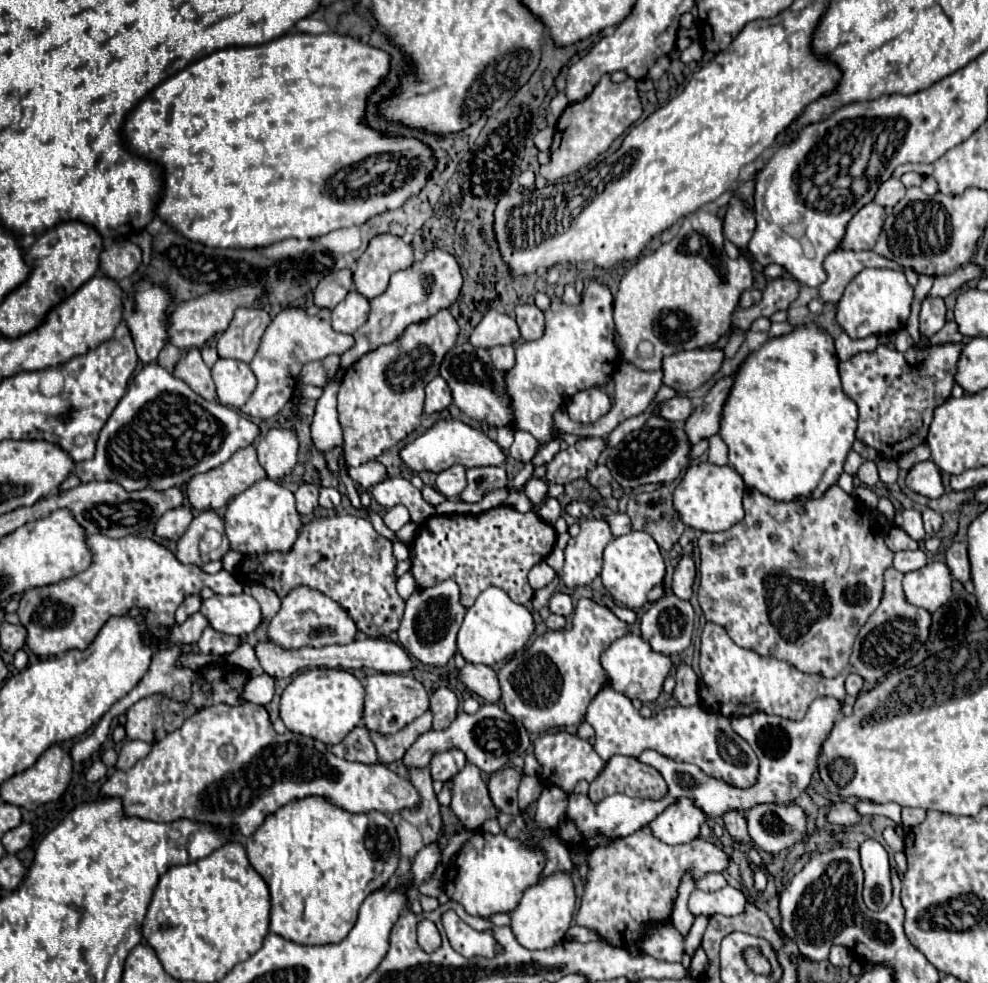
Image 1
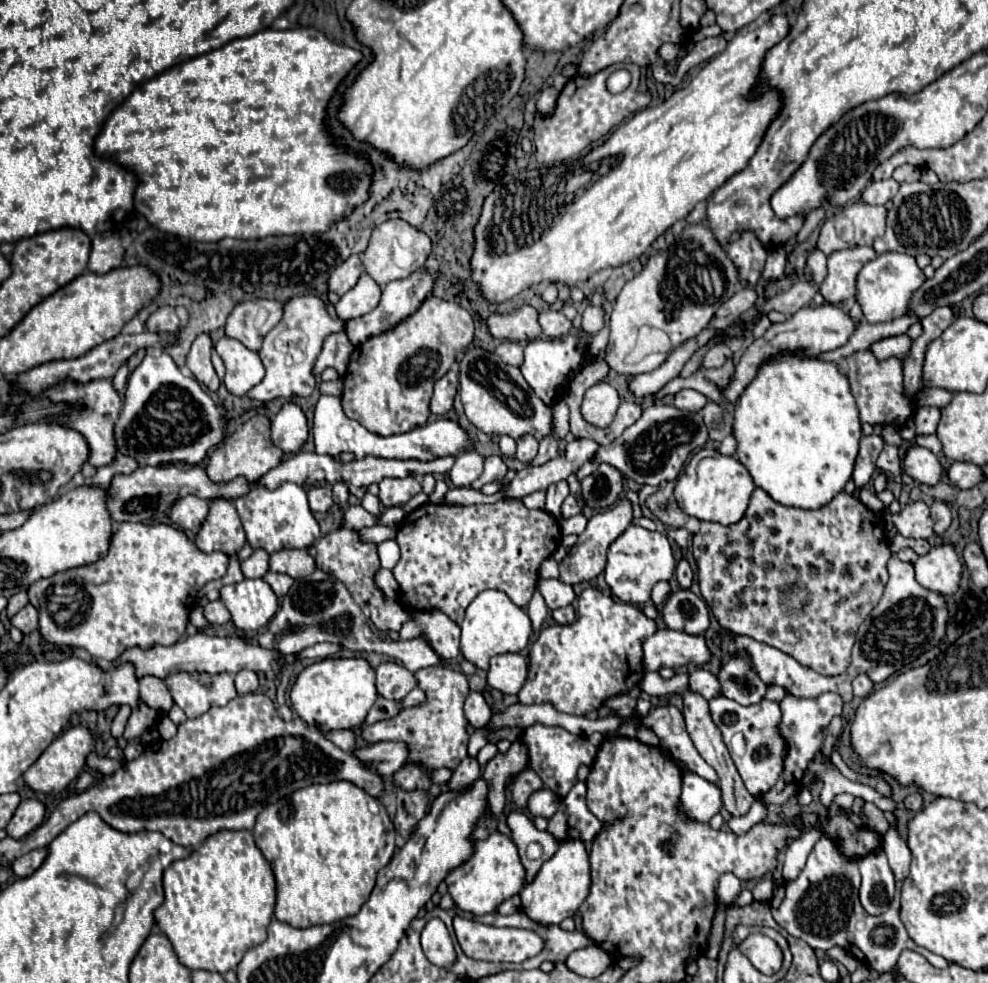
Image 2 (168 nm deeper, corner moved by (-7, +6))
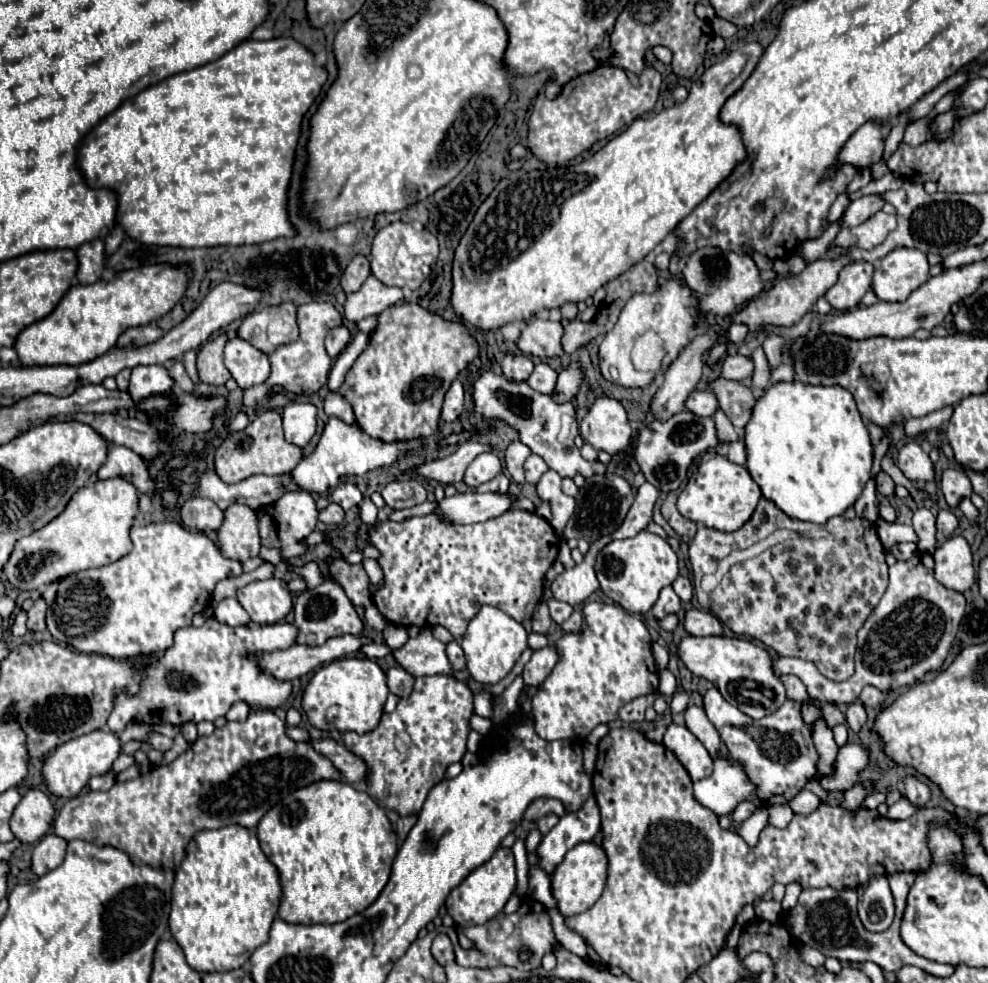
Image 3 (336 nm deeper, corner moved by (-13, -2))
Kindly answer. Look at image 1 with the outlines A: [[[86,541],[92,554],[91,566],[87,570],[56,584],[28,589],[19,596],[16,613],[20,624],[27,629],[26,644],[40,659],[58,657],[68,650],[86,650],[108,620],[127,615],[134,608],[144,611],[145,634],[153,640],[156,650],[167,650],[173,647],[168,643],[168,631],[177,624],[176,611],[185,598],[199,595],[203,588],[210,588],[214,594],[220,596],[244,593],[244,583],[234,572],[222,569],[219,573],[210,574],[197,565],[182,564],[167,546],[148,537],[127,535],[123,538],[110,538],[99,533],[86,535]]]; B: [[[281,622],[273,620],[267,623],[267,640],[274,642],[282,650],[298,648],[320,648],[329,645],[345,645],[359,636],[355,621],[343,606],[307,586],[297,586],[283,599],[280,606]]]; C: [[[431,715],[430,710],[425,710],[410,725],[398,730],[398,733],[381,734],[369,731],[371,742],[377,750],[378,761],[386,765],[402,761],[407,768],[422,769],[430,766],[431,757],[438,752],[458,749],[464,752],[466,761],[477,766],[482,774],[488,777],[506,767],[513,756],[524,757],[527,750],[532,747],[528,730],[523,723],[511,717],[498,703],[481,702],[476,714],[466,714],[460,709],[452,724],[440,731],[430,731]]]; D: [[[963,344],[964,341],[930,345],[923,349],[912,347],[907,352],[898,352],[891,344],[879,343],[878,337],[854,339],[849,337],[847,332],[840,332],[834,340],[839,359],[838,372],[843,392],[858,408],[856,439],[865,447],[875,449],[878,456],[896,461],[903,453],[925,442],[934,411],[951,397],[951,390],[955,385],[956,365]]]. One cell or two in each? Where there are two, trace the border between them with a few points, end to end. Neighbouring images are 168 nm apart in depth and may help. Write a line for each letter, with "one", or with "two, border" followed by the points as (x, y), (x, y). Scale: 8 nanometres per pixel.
A: one
B: one
C: two, border (429, 731), (421, 733), (410, 744), (402, 754), (402, 760)
D: two, border (879, 344), (870, 351), (858, 351), (848, 358), (839, 361)

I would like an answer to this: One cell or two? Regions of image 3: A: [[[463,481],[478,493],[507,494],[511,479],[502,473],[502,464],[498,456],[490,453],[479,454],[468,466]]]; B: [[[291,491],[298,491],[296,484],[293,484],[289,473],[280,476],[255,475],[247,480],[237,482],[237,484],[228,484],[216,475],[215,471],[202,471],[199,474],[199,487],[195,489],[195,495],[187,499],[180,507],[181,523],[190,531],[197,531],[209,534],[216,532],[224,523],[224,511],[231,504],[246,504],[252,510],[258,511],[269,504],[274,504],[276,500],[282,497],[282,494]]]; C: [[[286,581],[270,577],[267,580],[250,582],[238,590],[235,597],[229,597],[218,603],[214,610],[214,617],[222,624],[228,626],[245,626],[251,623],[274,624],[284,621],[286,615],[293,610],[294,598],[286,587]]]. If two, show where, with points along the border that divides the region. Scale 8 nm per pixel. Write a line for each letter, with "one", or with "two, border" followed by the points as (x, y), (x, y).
A: two, border (501, 473), (487, 481), (474, 488)
B: two, border (195, 495), (198, 494), (211, 499), (223, 511)
C: two, border (235, 596), (243, 609), (251, 622)

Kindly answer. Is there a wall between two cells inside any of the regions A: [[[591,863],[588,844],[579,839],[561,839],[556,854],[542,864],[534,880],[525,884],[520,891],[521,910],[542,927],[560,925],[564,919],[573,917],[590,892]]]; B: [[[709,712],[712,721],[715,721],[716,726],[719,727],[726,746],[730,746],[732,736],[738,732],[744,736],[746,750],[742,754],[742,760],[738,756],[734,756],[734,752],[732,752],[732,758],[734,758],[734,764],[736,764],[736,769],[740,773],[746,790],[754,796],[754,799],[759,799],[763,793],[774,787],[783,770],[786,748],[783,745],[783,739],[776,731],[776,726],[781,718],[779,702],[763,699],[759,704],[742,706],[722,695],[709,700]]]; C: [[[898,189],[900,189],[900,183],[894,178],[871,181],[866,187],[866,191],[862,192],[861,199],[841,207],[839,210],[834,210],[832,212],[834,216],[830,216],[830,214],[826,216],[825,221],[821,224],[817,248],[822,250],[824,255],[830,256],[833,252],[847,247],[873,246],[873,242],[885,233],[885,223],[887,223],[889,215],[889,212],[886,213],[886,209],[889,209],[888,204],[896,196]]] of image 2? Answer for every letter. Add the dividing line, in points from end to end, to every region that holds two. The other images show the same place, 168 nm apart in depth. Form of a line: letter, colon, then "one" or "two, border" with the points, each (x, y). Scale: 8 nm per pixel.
A: one
B: one
C: two, border (861, 198), (868, 203), (884, 204), (887, 206)

